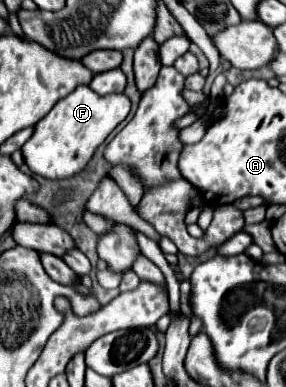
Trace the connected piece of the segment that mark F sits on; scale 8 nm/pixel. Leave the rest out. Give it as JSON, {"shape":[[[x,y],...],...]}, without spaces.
{"shape":[[[80,85],[68,97],[52,107],[52,111],[34,125],[34,135],[22,147],[28,169],[44,179],[68,179],[80,173],[96,147],[104,143],[110,131],[130,113],[130,99],[122,93],[98,95],[90,87]]]}

